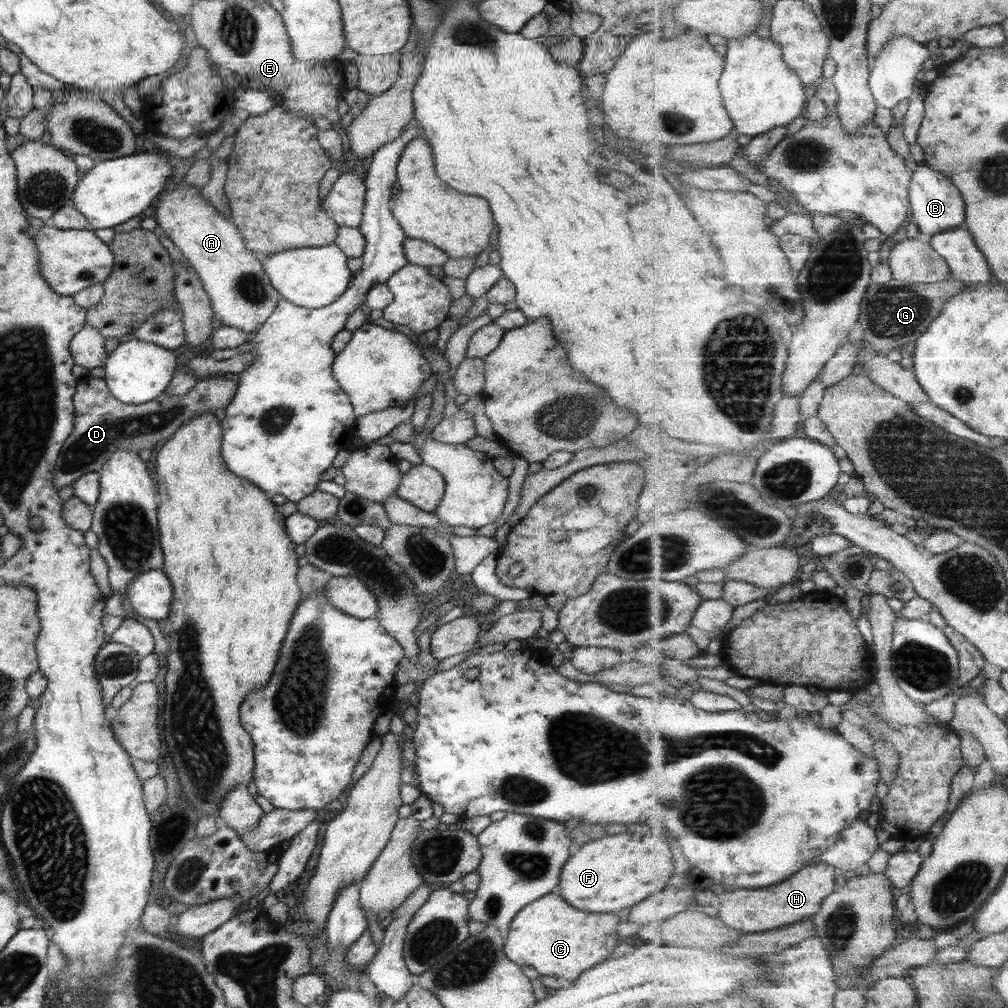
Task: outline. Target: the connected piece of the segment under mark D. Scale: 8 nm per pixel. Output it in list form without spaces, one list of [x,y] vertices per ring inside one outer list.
[[[86,374],[82,379],[78,379],[75,394],[72,396],[74,425],[54,466],[54,487],[59,490],[63,486],[71,485],[82,474],[98,472],[113,452],[150,449],[157,442],[169,439],[172,432],[192,416],[205,411],[214,412],[216,408],[225,408],[234,396],[236,385],[237,380],[207,378],[197,381],[184,395],[168,396],[161,393],[149,402],[132,405],[113,398],[101,378]]]

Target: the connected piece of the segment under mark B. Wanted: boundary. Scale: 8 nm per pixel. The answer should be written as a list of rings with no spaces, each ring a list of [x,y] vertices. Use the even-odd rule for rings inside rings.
[[[925,160],[918,164],[918,168],[913,174],[910,185],[910,201],[912,218],[925,238],[941,235],[941,233],[965,225],[966,204],[960,188],[957,188],[945,174],[931,169]]]

